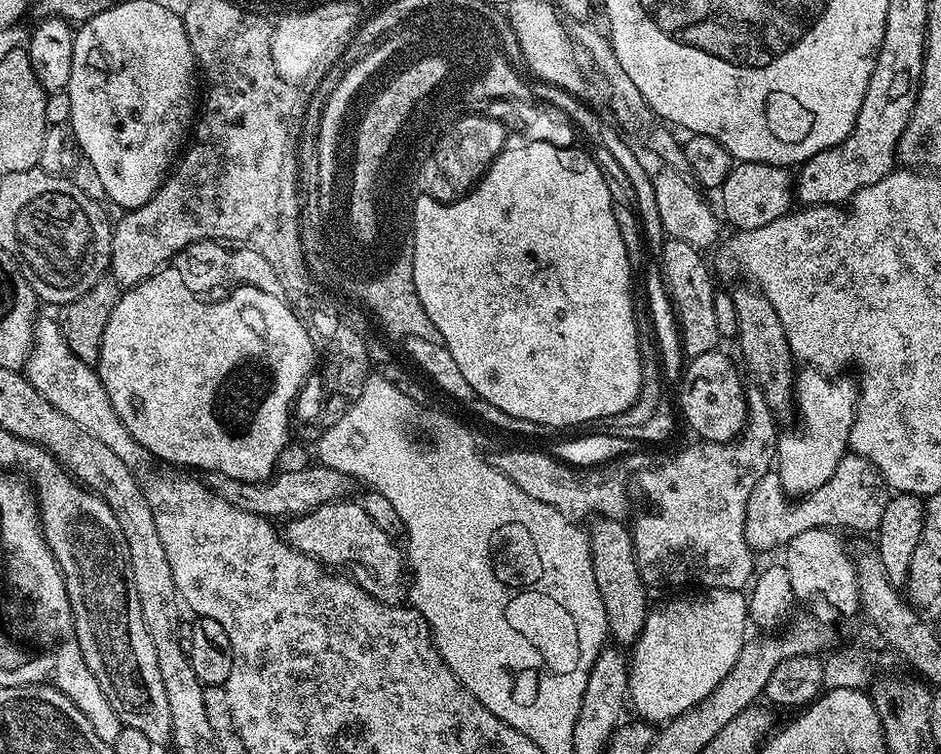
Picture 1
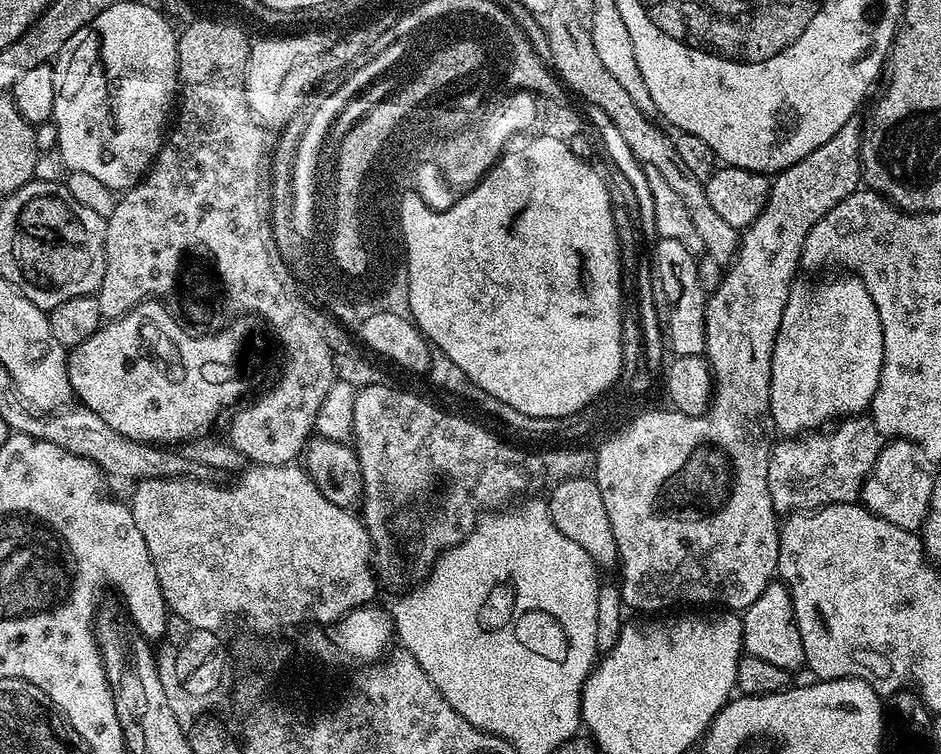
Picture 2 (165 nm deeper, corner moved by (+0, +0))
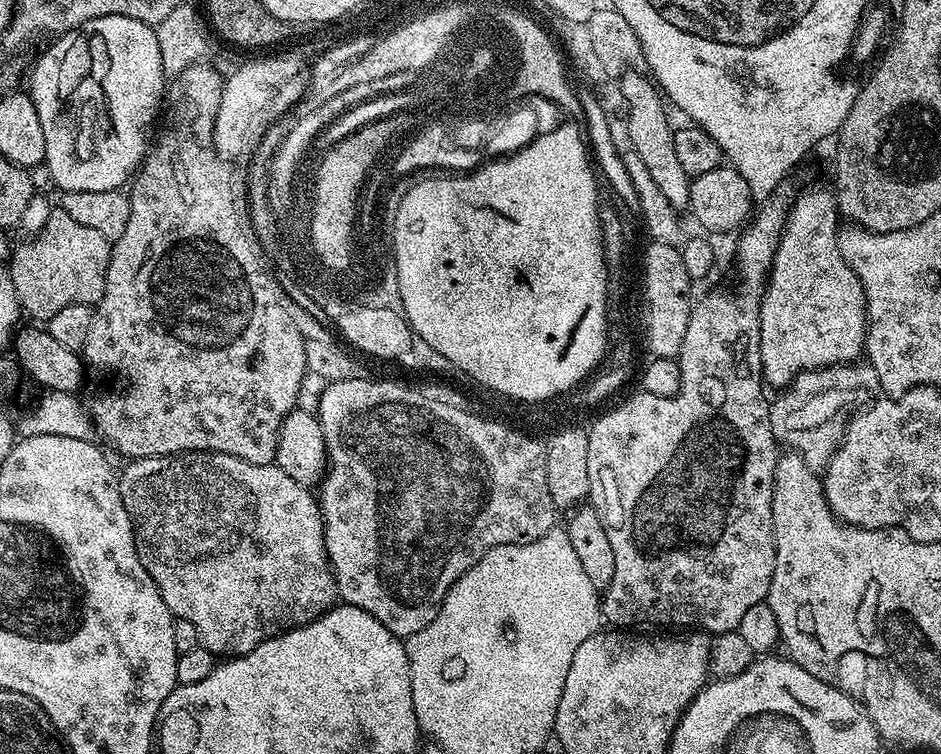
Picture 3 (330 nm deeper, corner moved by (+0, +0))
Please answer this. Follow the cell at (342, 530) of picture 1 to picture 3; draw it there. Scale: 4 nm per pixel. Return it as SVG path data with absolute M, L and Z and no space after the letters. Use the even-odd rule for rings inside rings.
M173 452L170 456L151 456L125 465L124 472L122 468L118 479L122 506L126 506L126 514L130 514L138 558L142 566L146 566L146 574L154 578L154 586L158 586L158 594L162 594L162 602L166 602L173 617L186 618L186 622L191 622L194 630L198 630L200 647L210 650L213 656L217 658L245 656L263 640L272 639L278 630L291 630L309 624L311 620L317 620L337 603L336 579L332 573L332 563L328 560L324 541L324 519L320 513L319 499L309 489L294 482L294 478L290 478L290 474L286 474L281 468L277 468L275 463L251 464L242 458L217 452Z

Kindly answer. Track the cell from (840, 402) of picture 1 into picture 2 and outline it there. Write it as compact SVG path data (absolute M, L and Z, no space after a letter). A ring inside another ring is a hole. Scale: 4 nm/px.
M836 275L840 276L833 280L820 280L817 284L793 283L792 292L788 295L780 333L774 342L770 370L770 410L777 433L812 434L841 418L867 413L880 385L884 339L878 310L859 276Z

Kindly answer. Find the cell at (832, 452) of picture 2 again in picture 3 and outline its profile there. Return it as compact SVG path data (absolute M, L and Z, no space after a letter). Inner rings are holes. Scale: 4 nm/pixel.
M849 362L835 364L829 368L810 368L807 372L799 372L792 379L791 385L779 393L777 400L770 404L770 426L781 445L797 452L809 468L823 470L832 461L832 455L840 449L844 440L844 429L850 417L857 410L863 409L873 398L881 395L878 374L874 374L874 366L867 362Z

